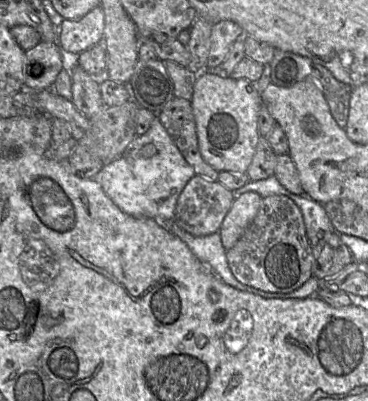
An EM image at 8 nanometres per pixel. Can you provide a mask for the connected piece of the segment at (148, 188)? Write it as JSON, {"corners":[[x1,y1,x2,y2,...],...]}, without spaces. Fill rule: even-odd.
{"corners":[[155,117,148,131,136,136,126,152,104,165,93,180,100,184,107,196,124,213,137,218,174,222,178,197,195,174,158,117],[146,144,153,144,157,149,156,154,150,158,141,156,141,148]]}

